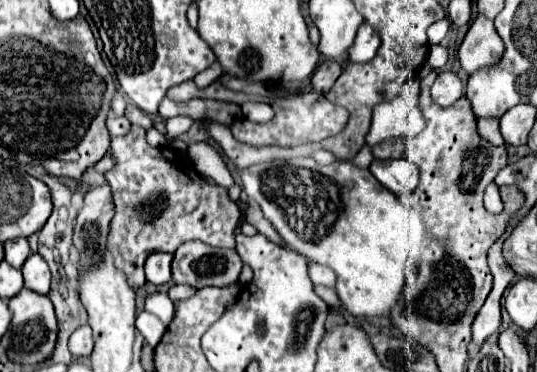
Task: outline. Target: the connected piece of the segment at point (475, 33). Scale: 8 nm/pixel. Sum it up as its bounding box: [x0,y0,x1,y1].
[459,16,503,74]

